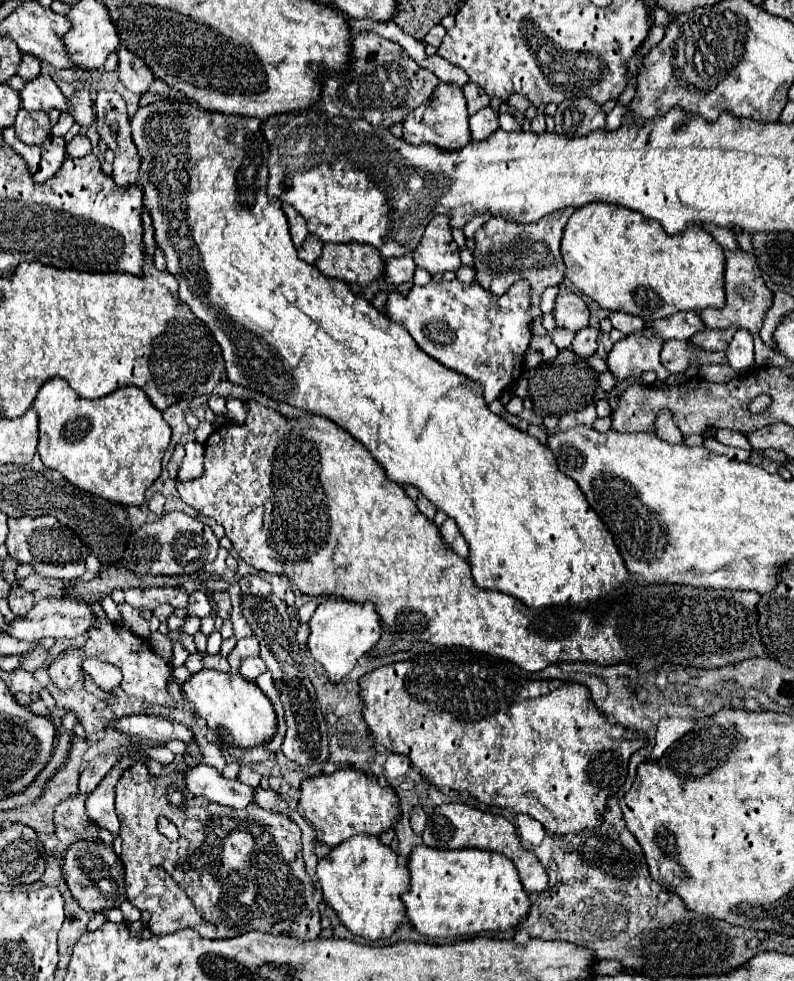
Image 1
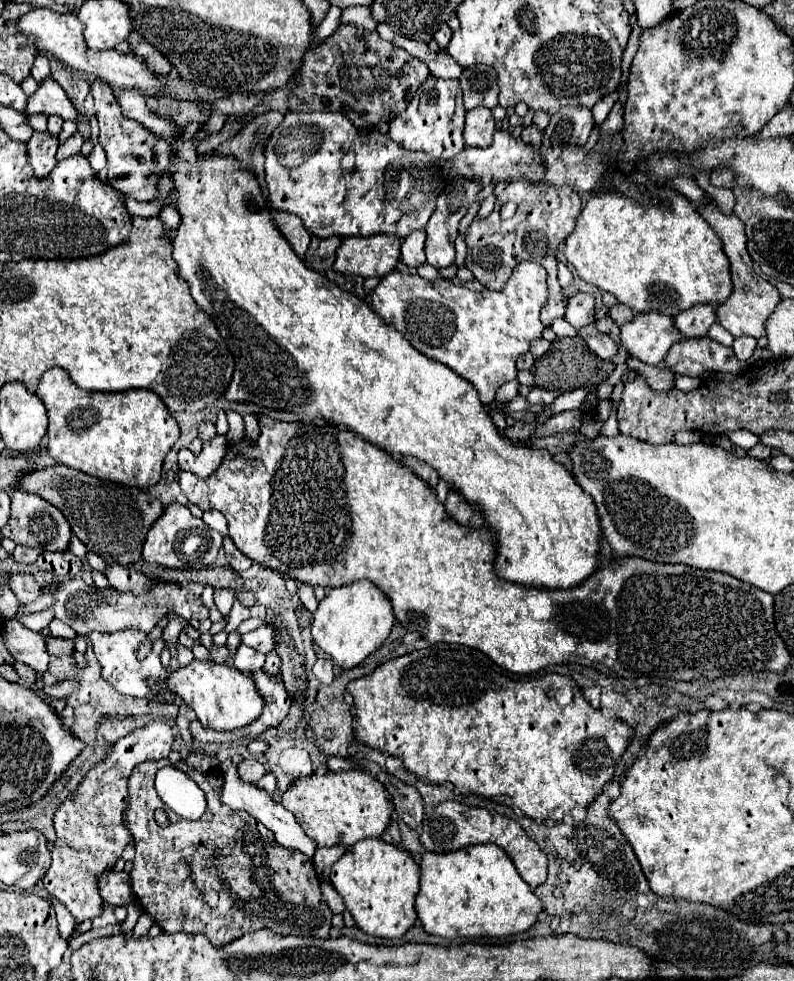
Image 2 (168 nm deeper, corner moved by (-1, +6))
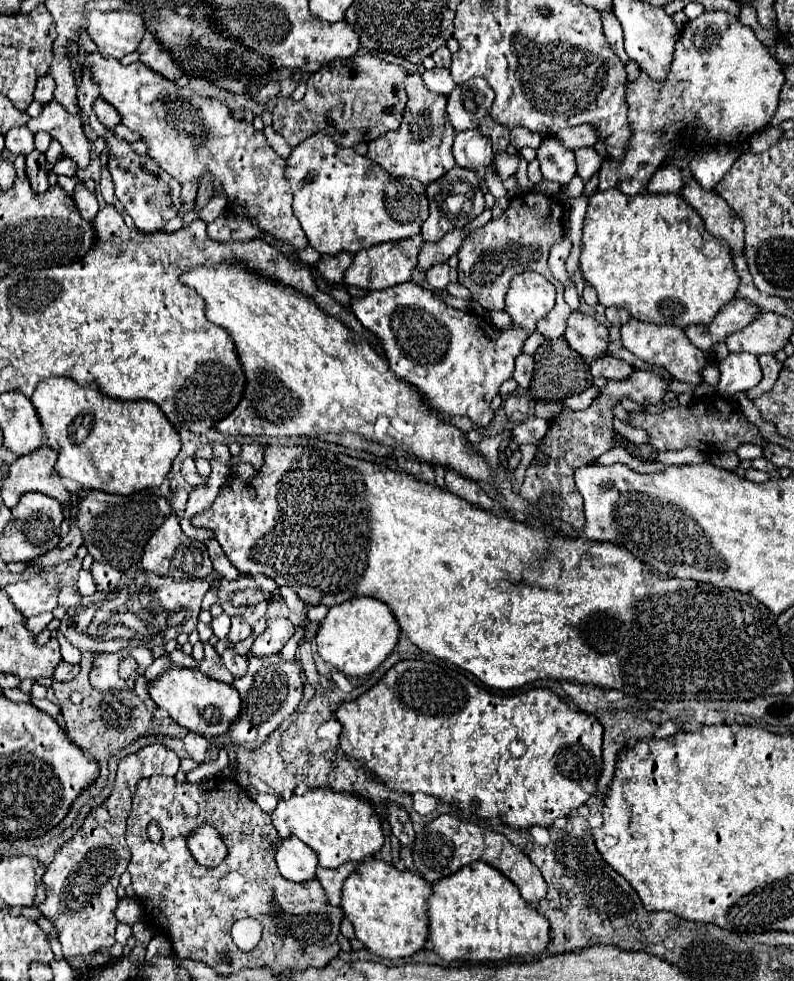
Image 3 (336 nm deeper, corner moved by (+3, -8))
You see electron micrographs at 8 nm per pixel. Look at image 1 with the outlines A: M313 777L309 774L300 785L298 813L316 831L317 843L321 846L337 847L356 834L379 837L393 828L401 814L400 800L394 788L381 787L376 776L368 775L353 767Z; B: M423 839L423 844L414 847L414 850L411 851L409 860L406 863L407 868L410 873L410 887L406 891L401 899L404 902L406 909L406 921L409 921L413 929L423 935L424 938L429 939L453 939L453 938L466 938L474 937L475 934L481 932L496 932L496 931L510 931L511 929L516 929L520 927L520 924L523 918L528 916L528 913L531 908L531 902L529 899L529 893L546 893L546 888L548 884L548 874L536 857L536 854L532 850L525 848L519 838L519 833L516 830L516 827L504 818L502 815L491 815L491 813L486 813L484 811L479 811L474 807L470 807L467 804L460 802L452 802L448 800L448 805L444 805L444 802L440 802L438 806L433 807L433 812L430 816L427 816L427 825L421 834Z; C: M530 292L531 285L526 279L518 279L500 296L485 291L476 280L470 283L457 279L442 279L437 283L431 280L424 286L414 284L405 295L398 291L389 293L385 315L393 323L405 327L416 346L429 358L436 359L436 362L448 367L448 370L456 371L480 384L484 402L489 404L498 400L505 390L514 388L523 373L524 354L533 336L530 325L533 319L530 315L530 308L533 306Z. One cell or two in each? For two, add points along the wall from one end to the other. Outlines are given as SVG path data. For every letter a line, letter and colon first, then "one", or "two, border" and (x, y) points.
A: one
B: two, border (422, 844), (436, 849), (474, 847), (499, 852), (513, 864), (519, 880), (528, 894)
C: one

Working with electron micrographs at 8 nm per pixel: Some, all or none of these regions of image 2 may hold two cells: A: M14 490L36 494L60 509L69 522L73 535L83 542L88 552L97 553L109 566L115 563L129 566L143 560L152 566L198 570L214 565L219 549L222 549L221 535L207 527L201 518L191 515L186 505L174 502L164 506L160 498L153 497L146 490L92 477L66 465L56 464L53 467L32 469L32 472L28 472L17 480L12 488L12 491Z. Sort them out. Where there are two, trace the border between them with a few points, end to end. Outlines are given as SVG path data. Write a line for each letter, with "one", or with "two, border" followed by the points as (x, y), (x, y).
A: two, border (164, 506), (163, 511), (146, 532), (141, 548), (142, 559)

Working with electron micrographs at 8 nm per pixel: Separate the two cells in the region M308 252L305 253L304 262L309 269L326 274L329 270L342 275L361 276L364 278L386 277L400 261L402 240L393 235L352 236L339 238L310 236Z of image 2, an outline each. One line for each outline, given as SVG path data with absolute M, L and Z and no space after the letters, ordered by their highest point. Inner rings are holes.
M393 235L341 238L333 272L364 278L386 277L400 261L402 240Z
M310 236L310 238L308 252L305 253L304 258L305 265L318 273L326 274L332 270L341 238L336 236L325 237L325 239L314 236Z

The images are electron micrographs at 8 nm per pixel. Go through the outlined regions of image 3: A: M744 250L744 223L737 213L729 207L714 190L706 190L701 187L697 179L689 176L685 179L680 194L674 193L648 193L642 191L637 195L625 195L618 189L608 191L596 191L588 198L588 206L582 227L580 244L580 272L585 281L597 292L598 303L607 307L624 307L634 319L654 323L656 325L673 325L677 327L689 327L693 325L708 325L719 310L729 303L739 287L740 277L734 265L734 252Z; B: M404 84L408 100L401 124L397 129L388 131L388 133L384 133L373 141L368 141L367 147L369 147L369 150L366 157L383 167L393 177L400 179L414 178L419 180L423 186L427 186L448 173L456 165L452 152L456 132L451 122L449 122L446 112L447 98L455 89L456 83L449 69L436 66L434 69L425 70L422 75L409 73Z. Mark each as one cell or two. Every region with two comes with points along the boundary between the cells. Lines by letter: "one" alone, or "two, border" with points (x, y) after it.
A: two, border (680, 194), (696, 210), (706, 229), (715, 236), (722, 238), (733, 252)
B: two, border (422, 75), (423, 82), (431, 90), (447, 96)

